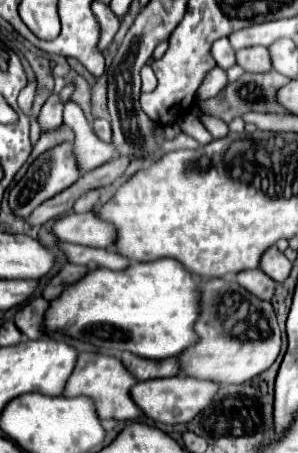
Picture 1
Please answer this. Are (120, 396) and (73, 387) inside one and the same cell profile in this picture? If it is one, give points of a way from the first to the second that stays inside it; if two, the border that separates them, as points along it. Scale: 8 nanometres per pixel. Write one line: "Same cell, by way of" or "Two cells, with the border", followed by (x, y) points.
Same cell, by way of (97, 386)

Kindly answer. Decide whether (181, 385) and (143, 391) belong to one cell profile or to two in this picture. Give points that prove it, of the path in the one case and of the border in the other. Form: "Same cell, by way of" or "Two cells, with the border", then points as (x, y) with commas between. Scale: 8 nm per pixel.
Same cell, by way of (155, 390), (148, 394)

